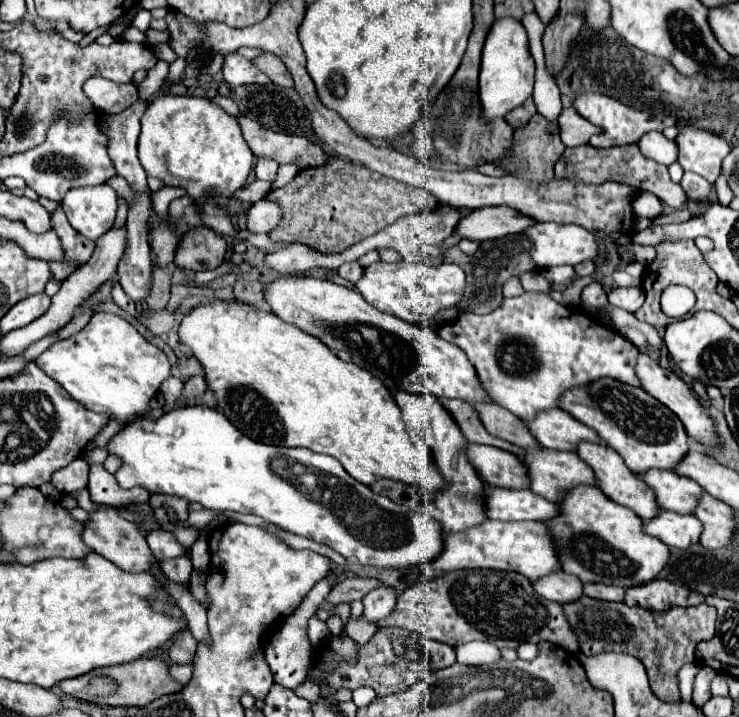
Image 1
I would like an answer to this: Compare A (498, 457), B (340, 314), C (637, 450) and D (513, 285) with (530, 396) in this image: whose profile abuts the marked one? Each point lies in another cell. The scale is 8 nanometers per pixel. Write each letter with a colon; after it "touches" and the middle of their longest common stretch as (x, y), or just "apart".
A: apart
B: touches (469, 360)
C: touches (597, 379)
D: touches (514, 296)

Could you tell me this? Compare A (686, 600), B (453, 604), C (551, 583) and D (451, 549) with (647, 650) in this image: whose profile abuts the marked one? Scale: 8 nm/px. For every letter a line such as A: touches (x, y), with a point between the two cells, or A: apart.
A: touches (663, 611)
B: touches (570, 628)
C: touches (574, 601)
D: apart

